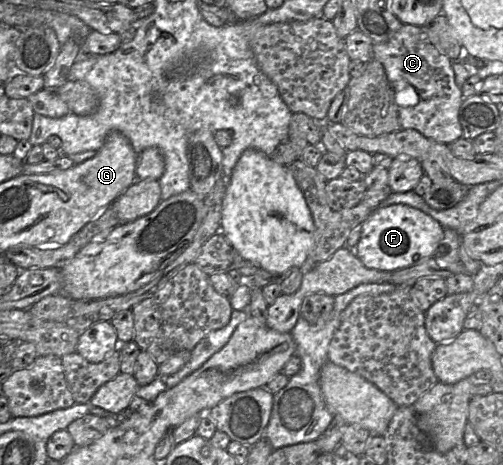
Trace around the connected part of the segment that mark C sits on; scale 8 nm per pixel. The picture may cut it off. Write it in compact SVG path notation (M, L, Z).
M403 24L388 42L373 45L373 58L382 63L394 89L403 129L417 130L444 144L462 138L459 109L463 96L455 82L453 61L431 43L424 26Z

